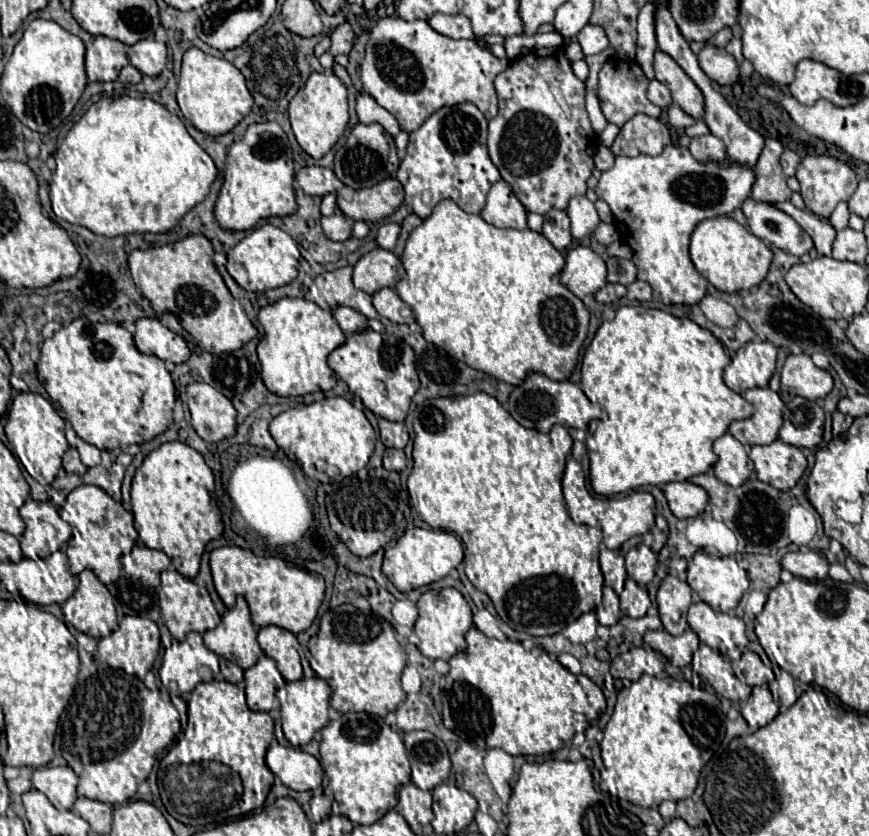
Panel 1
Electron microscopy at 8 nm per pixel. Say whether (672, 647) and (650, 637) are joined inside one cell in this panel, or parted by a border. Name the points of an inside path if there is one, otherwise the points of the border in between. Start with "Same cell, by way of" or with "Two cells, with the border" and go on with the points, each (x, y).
Same cell, by way of (661, 645)

